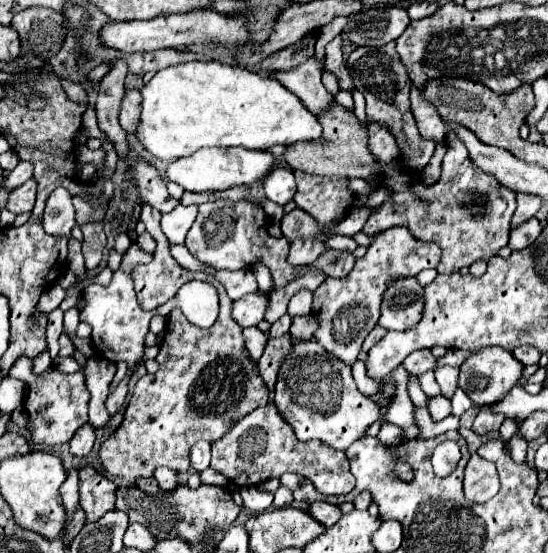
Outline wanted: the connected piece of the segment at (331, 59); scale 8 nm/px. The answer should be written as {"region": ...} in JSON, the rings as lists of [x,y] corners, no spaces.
{"region":[[[341,36],[333,38],[333,40],[325,46],[325,68],[331,70],[331,72],[339,78],[341,90],[351,90],[351,88],[353,88],[351,76],[349,76],[349,72],[347,72],[347,68],[345,68],[343,54],[341,54]]]}

